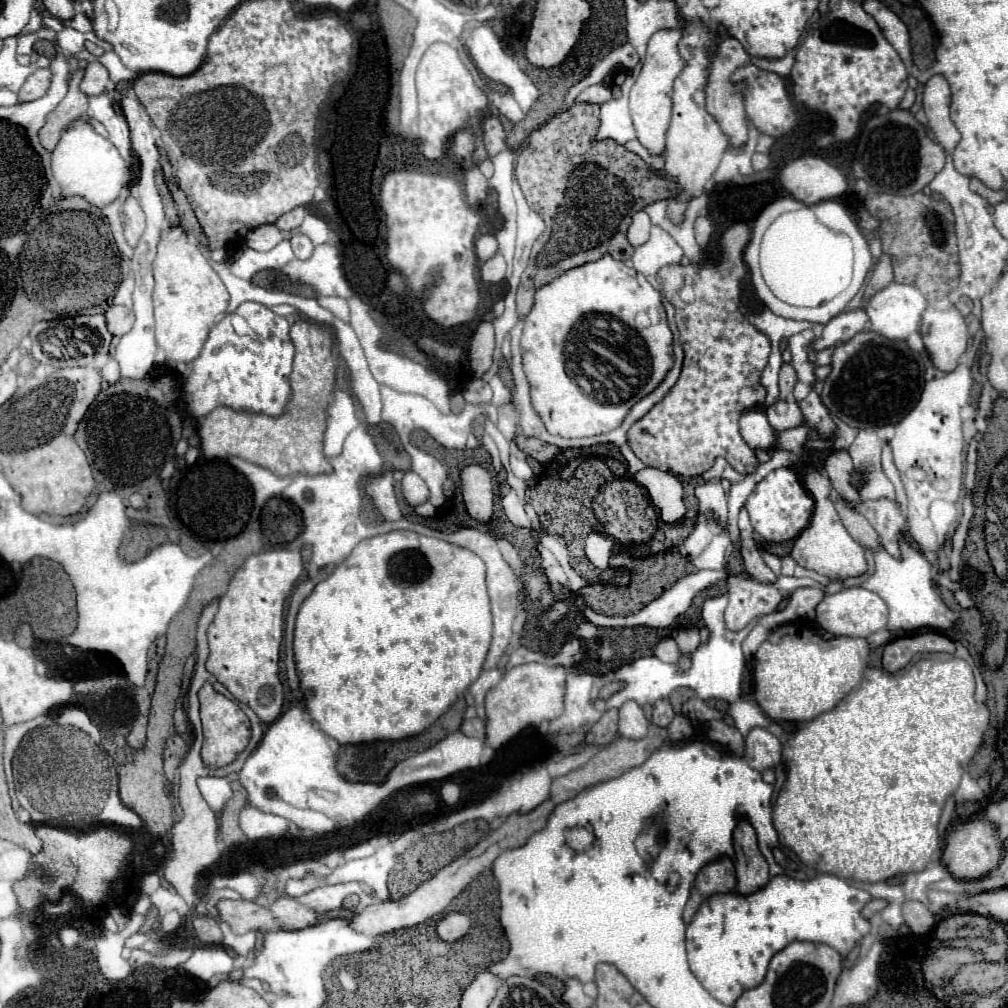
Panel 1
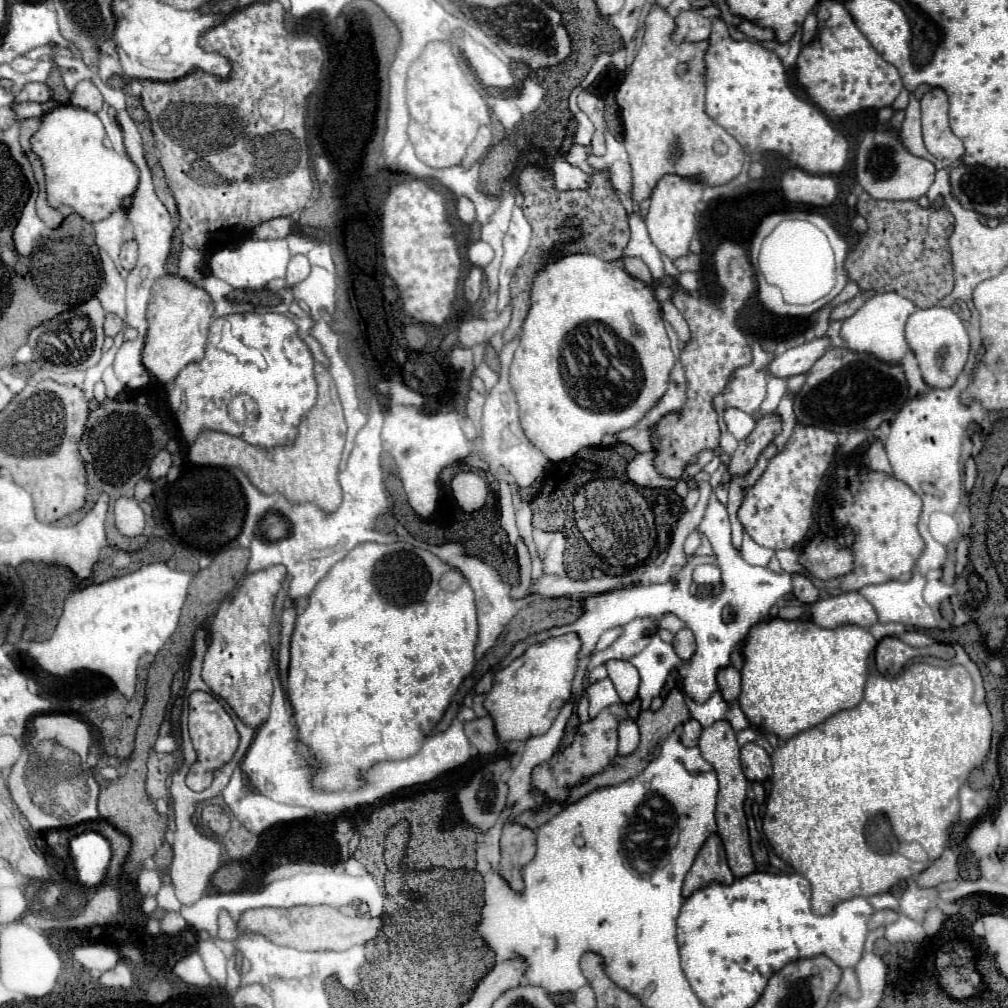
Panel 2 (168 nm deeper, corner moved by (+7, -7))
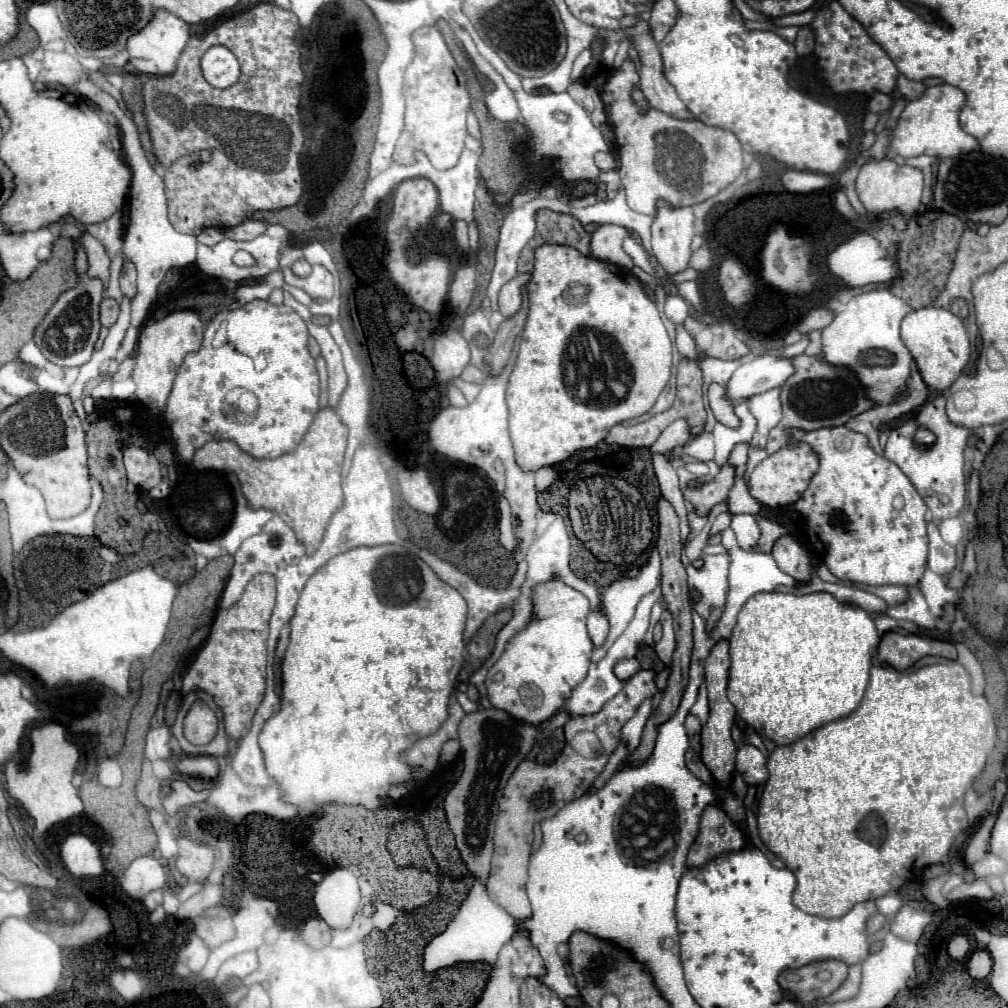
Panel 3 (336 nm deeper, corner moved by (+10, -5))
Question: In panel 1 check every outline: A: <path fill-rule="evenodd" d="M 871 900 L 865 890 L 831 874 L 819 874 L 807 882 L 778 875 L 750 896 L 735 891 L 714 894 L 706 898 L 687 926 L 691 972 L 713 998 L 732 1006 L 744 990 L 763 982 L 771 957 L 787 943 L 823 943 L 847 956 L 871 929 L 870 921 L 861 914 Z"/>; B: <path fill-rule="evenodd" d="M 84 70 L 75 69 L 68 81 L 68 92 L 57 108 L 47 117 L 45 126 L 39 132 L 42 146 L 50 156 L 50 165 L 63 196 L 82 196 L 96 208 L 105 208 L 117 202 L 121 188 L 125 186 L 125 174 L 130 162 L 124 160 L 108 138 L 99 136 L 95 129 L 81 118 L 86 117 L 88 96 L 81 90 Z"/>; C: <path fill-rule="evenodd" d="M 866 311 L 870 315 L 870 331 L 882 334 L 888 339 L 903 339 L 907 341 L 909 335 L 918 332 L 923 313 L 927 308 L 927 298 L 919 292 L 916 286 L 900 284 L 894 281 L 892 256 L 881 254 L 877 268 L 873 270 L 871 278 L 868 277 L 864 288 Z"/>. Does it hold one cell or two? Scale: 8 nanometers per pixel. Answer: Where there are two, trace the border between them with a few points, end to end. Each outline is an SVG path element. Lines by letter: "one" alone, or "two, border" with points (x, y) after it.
A: one
B: two, border (80, 118), (76, 118), (60, 134), (52, 151)
C: two, border (893, 281), (876, 291), (867, 301)

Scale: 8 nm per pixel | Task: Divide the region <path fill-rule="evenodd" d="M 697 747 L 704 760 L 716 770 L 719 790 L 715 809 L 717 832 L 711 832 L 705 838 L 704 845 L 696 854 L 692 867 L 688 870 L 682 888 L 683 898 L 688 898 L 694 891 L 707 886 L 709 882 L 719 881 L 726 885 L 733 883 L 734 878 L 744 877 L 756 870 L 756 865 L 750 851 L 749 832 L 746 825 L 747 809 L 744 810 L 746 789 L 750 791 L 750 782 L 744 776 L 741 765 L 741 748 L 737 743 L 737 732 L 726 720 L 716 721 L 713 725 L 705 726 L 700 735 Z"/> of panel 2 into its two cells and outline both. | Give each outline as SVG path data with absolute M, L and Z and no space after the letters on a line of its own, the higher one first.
M726 720L716 721L713 725L705 726L700 735L697 747L704 760L716 770L719 790L717 794L717 804L715 809L715 820L717 832L722 838L723 845L727 853L727 860L731 866L732 874L737 877L744 877L756 870L756 865L750 851L749 832L746 825L747 809L744 810L744 799L746 799L746 789L750 791L750 782L744 776L741 765L741 748L737 743L737 732L732 724Z
M711 832L709 837L705 838L704 845L701 846L692 867L688 870L683 883L682 896L688 898L694 891L707 886L712 881L730 885L734 878L722 838L718 832Z

